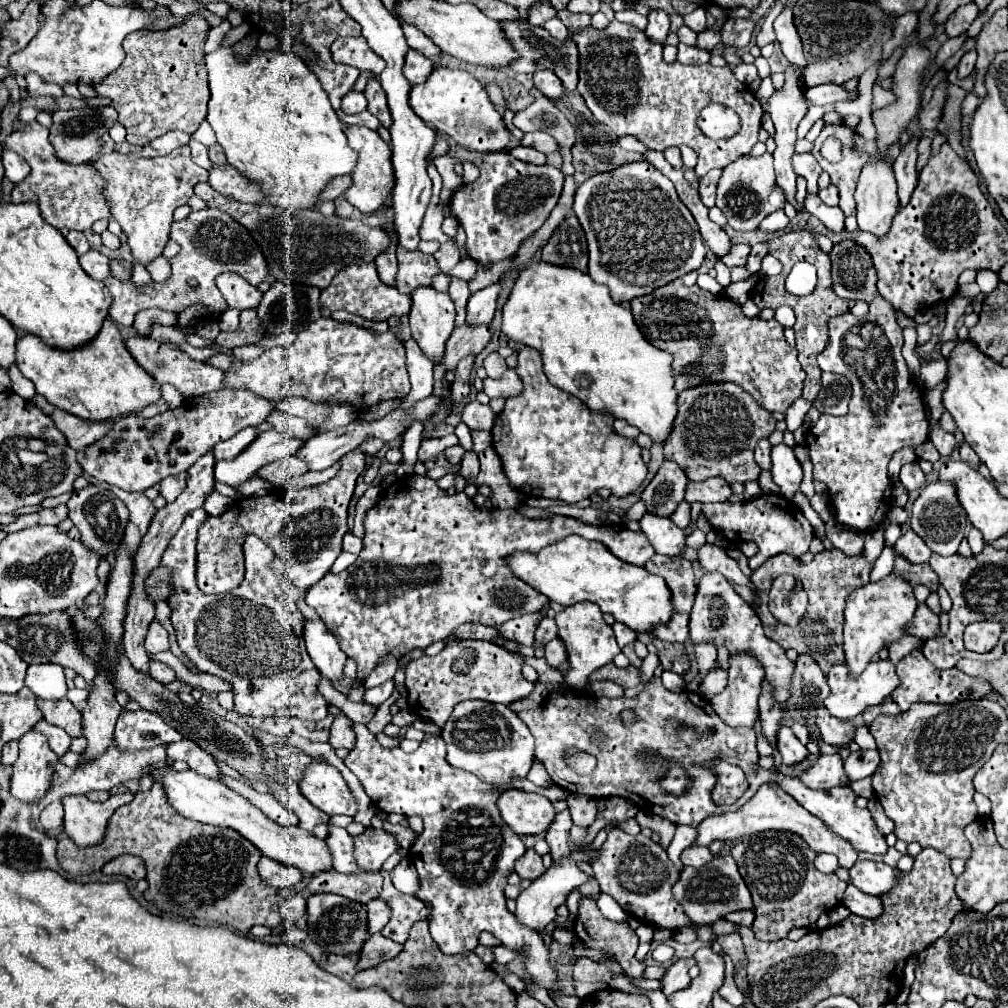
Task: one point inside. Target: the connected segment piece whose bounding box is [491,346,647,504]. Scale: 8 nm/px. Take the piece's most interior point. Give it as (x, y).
(551, 445)

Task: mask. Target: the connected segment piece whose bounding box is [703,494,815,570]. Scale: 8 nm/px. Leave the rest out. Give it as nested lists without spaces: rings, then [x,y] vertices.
[[[761,494],[755,500],[745,502],[717,502],[717,504],[705,504],[703,514],[707,520],[717,528],[725,538],[733,542],[741,540],[753,540],[759,546],[759,552],[755,558],[749,558],[749,568],[759,568],[767,558],[779,554],[779,552],[791,552],[793,556],[803,556],[809,550],[811,540],[815,538],[813,528],[809,520],[801,514],[801,510],[781,494]]]

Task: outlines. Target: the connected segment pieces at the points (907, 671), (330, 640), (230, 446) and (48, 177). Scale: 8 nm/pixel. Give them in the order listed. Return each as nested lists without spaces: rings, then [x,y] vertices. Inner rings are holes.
[[[915,650],[907,654],[899,664],[897,664],[897,676],[901,684],[893,690],[893,702],[899,704],[901,710],[907,710],[909,704],[913,702],[939,702],[939,704],[951,704],[955,700],[965,700],[965,698],[983,698],[991,692],[991,684],[983,678],[973,678],[969,674],[963,674],[957,668],[951,670],[939,670],[925,660],[921,650]]]
[[[305,620],[303,638],[317,670],[329,680],[341,680],[347,656],[341,652],[337,638],[331,632],[327,632],[325,624],[321,620]]]
[[[253,426],[243,428],[243,430],[237,432],[235,436],[231,436],[229,440],[219,442],[219,444],[213,448],[213,454],[215,454],[217,460],[231,460],[231,458],[235,458],[241,450],[245,450],[247,444],[251,444],[255,438],[257,438],[257,430],[255,430]]]
[[[39,122],[27,124],[25,130],[13,132],[7,136],[5,146],[25,158],[31,166],[31,172],[25,180],[13,186],[13,202],[35,202],[41,208],[41,216],[55,228],[71,228],[71,230],[89,230],[95,220],[107,218],[111,220],[109,202],[103,196],[105,178],[91,164],[65,164],[57,160],[53,146],[49,144],[49,130]]]

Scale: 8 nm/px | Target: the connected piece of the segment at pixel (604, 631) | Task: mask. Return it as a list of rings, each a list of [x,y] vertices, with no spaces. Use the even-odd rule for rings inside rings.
[[[589,602],[573,604],[573,608],[563,608],[559,614],[555,614],[555,622],[559,628],[559,638],[567,648],[567,658],[571,664],[571,670],[565,674],[565,682],[575,688],[585,688],[589,674],[609,664],[621,652],[621,648],[615,642],[613,628],[605,624],[603,612],[597,608],[597,604]]]

